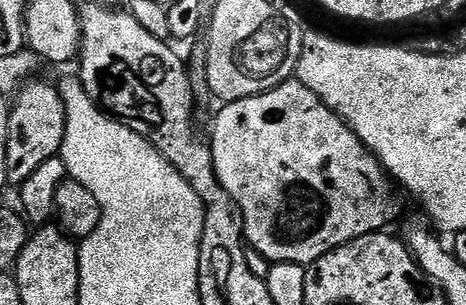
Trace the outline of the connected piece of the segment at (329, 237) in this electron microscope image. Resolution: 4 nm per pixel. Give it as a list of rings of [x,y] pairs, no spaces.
[[[295,78],[287,80],[285,84],[271,88],[268,92],[250,98],[233,100],[225,103],[221,108],[224,109],[217,114],[216,121],[212,124],[212,140],[210,139],[214,170],[218,174],[218,182],[222,182],[222,186],[230,194],[230,198],[234,198],[238,206],[240,216],[244,220],[244,238],[247,247],[264,255],[272,264],[294,262],[310,266],[327,252],[332,252],[338,246],[354,238],[387,229],[389,227],[387,224],[399,214],[400,200],[396,197],[397,189],[394,187],[393,177],[384,171],[384,167],[380,165],[376,156],[365,148],[364,143],[354,134],[352,125],[347,124],[337,112],[331,112],[322,102],[322,98],[318,98],[314,90],[310,90],[299,80]]]

